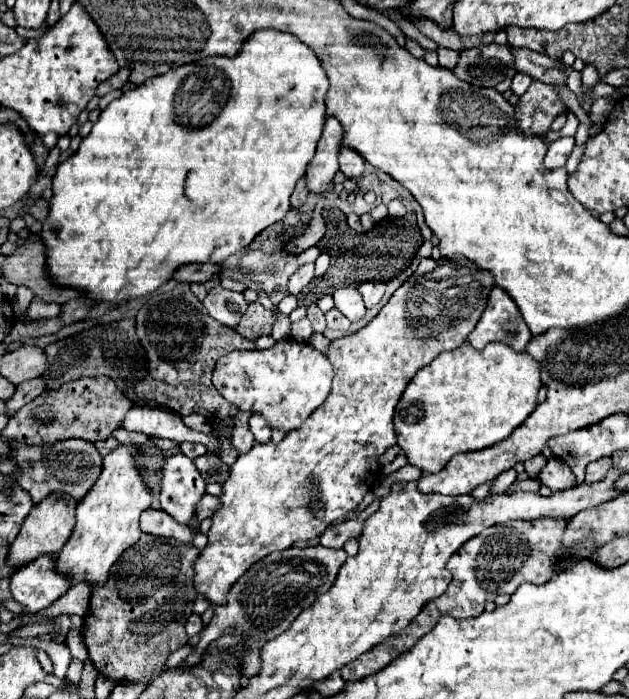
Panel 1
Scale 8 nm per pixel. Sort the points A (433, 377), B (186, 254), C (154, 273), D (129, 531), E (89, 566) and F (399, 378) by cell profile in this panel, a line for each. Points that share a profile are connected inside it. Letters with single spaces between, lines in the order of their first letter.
A
B C
D E
F

